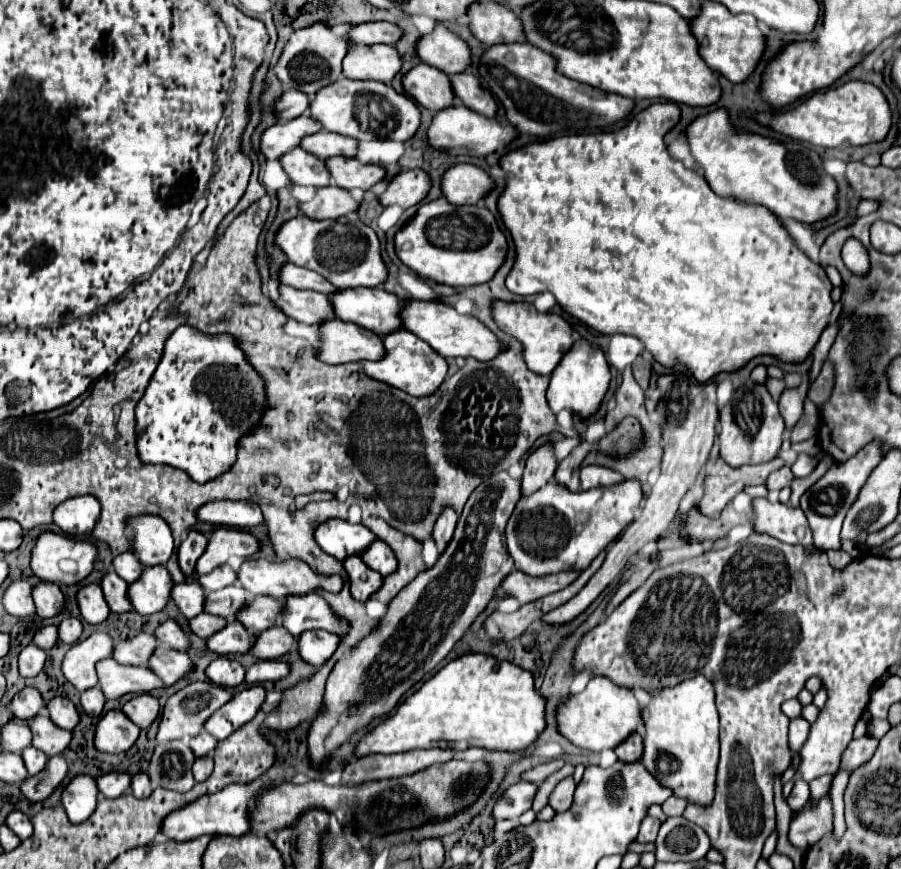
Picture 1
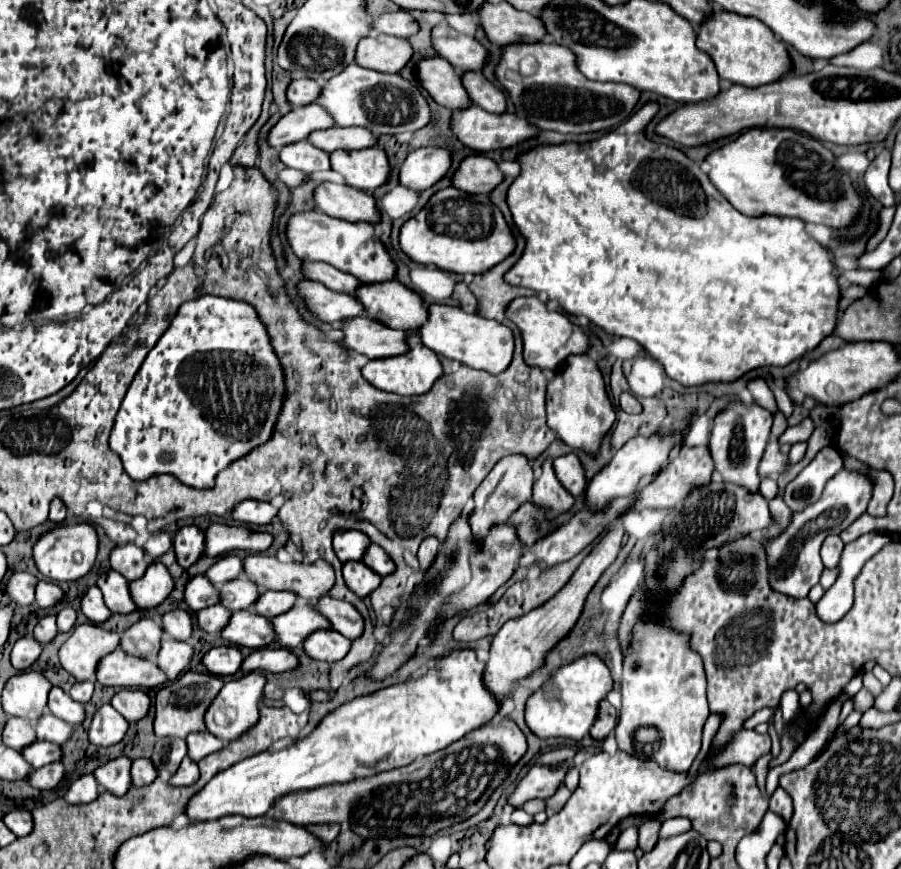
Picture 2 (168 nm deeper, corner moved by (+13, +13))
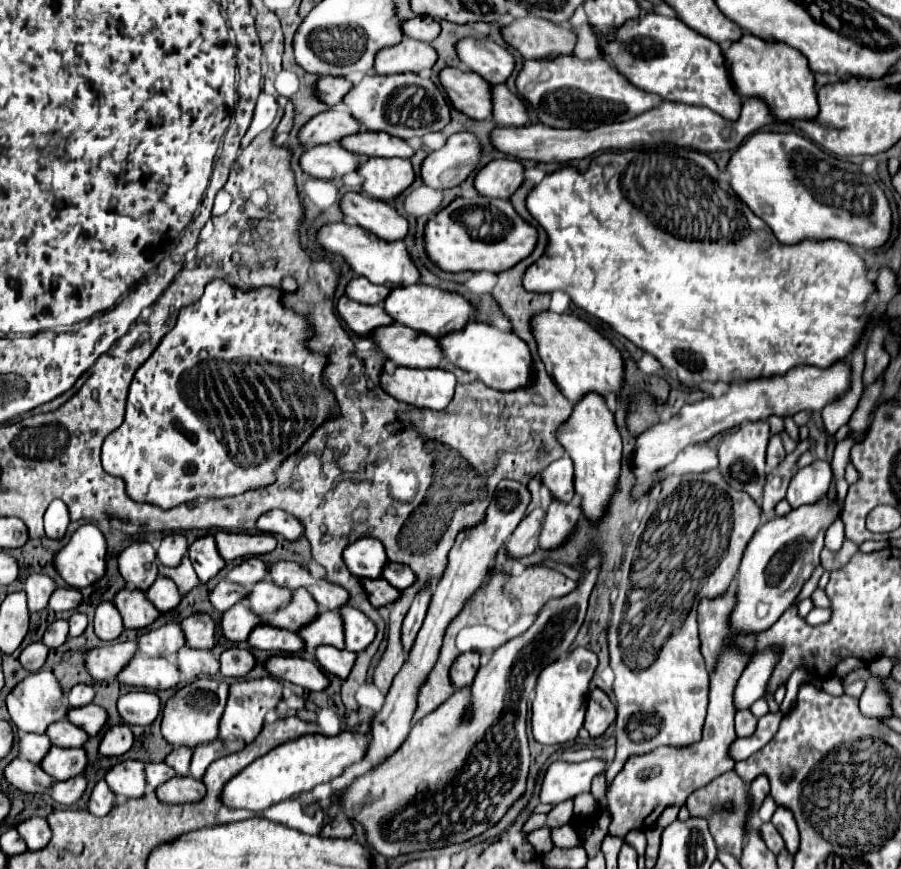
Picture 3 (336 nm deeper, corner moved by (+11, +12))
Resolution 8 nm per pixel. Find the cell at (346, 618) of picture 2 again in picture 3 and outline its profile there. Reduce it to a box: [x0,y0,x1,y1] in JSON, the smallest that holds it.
[341,605,377,653]

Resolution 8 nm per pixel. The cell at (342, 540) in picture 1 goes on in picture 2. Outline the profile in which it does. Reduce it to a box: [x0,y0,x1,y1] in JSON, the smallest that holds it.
[333,530,371,562]

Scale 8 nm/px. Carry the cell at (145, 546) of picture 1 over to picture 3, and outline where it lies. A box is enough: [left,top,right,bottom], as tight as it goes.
[157,533,189,567]

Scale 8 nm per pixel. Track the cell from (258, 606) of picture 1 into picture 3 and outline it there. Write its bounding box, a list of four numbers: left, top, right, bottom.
[269,589,321,633]

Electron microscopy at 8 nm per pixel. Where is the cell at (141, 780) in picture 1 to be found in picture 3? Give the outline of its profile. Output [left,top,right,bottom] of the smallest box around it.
[145,763,177,789]

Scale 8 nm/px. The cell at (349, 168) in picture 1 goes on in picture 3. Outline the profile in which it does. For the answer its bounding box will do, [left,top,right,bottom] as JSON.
[357,157,415,201]

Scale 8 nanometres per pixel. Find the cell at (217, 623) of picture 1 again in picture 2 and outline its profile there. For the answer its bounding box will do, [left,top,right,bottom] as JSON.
[195,604,231,632]

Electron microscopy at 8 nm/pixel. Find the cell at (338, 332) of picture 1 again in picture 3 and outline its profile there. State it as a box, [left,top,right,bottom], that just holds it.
[371,325,443,369]

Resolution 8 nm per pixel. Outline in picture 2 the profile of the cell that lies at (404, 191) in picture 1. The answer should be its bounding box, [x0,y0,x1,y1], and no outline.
[399,148,451,192]

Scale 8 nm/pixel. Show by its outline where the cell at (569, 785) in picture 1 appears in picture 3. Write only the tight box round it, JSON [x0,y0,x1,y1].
[547,801,573,829]

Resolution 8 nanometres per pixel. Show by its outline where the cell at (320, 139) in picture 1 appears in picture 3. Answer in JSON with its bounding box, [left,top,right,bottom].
[341,131,415,157]

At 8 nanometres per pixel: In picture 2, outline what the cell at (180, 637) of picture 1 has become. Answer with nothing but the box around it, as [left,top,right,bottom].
[161,610,191,640]

